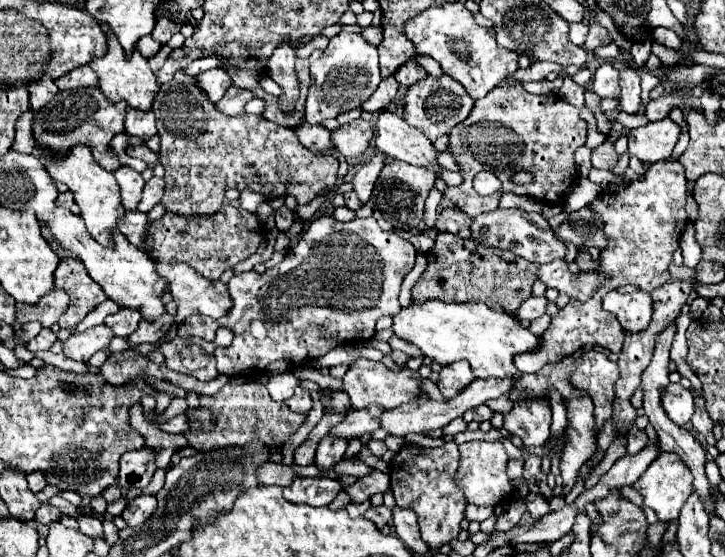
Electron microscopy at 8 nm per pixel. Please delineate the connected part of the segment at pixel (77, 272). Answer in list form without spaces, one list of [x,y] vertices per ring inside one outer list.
[[[73,256],[63,258],[63,262],[57,266],[55,286],[67,290],[71,298],[67,312],[59,318],[61,328],[77,326],[87,316],[89,310],[93,310],[97,304],[107,300],[101,286],[93,282],[85,266],[81,266],[81,262]]]

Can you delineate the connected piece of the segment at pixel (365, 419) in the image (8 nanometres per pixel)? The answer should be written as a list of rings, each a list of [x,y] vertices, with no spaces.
[[[369,406],[365,410],[351,410],[347,414],[345,422],[341,422],[341,426],[337,426],[331,434],[347,438],[347,440],[369,434],[381,426],[383,412],[385,412],[383,406]]]

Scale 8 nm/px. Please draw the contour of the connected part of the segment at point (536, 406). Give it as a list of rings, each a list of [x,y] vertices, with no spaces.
[[[545,396],[527,398],[505,414],[505,430],[519,436],[525,446],[543,446],[549,440],[551,406]]]

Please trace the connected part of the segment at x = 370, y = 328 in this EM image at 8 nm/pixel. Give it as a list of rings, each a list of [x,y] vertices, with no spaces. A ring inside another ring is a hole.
[[[331,216],[315,218],[303,236],[291,246],[285,258],[271,270],[257,274],[257,272],[243,272],[235,274],[229,280],[229,296],[231,308],[229,312],[213,320],[209,316],[189,316],[181,324],[177,324],[177,336],[181,340],[189,338],[203,338],[213,342],[217,328],[225,326],[235,332],[231,346],[215,348],[217,370],[227,376],[253,376],[261,374],[271,362],[285,360],[293,366],[317,360],[325,356],[337,342],[363,342],[371,340],[375,334],[375,322],[381,316],[393,316],[401,310],[399,304],[399,288],[405,274],[415,264],[415,248],[411,242],[399,238],[393,232],[385,232],[379,228],[375,218],[355,218],[351,222],[337,222]]]

